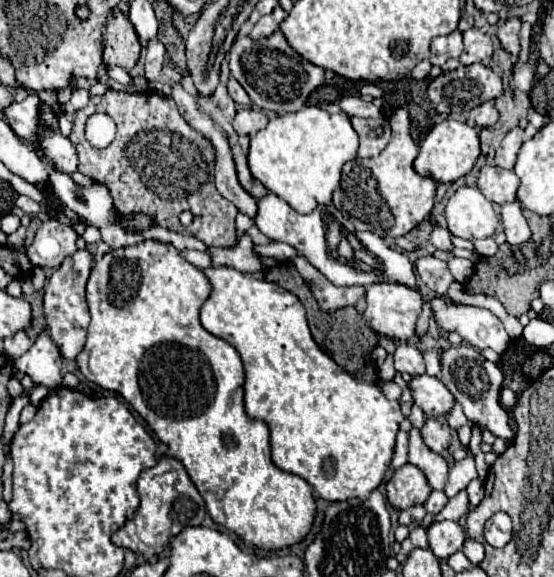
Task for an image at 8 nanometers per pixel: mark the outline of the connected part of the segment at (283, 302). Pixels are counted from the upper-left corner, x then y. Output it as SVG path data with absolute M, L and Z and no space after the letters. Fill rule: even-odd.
M209 266L203 272L213 290L201 306L201 324L239 352L245 366L245 410L251 418L267 422L275 466L307 480L323 500L367 498L383 482L391 464L395 436L403 422L399 402L389 402L377 384L357 381L323 354L311 338L305 308L295 294L227 266Z

